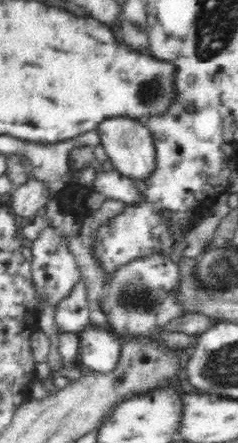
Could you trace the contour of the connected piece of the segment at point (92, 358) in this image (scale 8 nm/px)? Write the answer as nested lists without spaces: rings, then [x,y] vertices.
[[[87,322],[78,332],[79,360],[90,370],[113,370],[119,358],[121,340],[109,324],[96,326]]]

